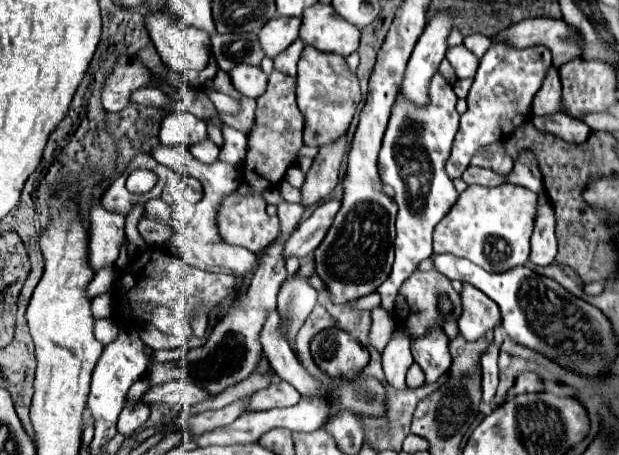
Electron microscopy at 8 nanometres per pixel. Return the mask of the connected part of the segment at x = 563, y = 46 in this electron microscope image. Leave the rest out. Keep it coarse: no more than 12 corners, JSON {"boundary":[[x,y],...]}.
{"boundary":[[522,19],[492,43],[546,45],[554,67],[580,57],[562,19]]}

